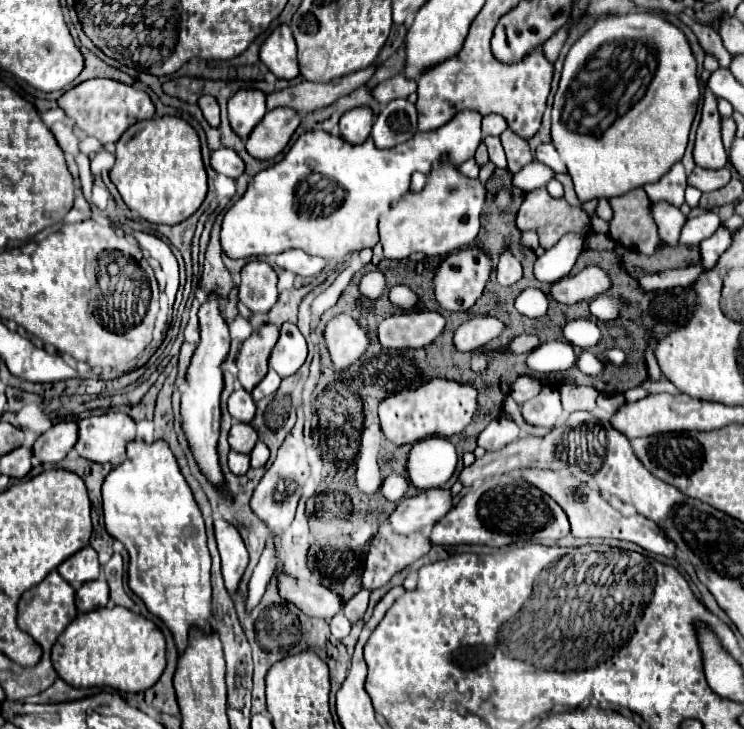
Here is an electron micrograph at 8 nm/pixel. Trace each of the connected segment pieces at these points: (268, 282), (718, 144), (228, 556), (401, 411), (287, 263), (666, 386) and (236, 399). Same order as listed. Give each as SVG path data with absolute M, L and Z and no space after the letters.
M252 260L242 268L242 284L238 288L238 304L242 304L250 316L266 314L278 300L276 272L270 264Z
M704 84L704 106L702 106L702 120L696 132L696 146L694 146L694 160L702 168L724 168L726 166L726 152L720 134L722 116L718 114L718 98L712 90Z
M222 518L214 520L214 536L216 536L218 552L222 558L224 586L230 594L234 594L238 590L238 582L248 564L248 550L244 546L238 530Z
M446 378L428 380L420 384L416 390L390 394L378 406L382 432L394 446L412 446L424 438L430 438L432 434L450 438L454 434L460 434L470 424L474 408L464 410L464 404L476 404L476 396L478 392L474 386Z
M286 250L282 254L276 256L276 266L290 270L298 276L316 276L324 270L326 260L324 258L316 258L316 256L308 256L302 250Z
M662 378L662 380L658 380L658 382L646 380L642 386L644 386L646 390L650 390L652 394L654 394L654 392L672 392L672 384L670 384L670 380L666 380L666 378Z
M244 388L234 390L228 398L228 412L232 414L232 418L236 422L250 422L256 414L256 404L254 404L250 392L246 392Z

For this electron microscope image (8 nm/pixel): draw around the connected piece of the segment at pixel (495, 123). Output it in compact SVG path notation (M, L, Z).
M488 114L482 120L482 134L484 136L500 136L506 128L508 128L506 120L502 116L498 116L498 114Z

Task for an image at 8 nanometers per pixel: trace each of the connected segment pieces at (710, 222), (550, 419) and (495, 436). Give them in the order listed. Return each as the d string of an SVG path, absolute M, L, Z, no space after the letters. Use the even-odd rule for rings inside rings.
M704 212L696 218L690 218L686 220L686 224L682 226L682 232L680 232L680 240L678 244L684 244L684 246L694 246L694 244L700 244L704 238L712 236L712 232L720 226L720 218L712 212Z
M538 394L522 404L522 416L532 426L552 428L562 416L560 394Z
M496 420L478 436L478 446L486 450L500 450L518 438L518 426L512 420Z

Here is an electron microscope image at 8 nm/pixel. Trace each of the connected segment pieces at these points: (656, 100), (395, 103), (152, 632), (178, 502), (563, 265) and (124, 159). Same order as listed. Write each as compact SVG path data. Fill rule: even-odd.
M628 12L600 18L570 48L564 60L560 86L552 106L552 142L560 158L568 166L568 174L574 180L578 198L590 200L590 198L622 196L638 186L660 180L684 156L698 100L700 100L700 88L696 76L696 58L692 54L688 38L678 26L650 12L640 14ZM612 94L616 94L614 96L616 110L620 112L620 108L626 108L626 114L618 116L610 124L610 128L606 128L598 136L590 132L584 134L584 128L580 128L580 118L582 114L586 114L586 102L596 102L600 104L600 108L608 108L604 102Z
M392 100L376 118L370 138L378 148L394 148L416 134L416 106L408 100Z
M122 606L78 614L52 648L56 674L74 688L110 686L122 692L140 692L154 686L166 666L166 642L158 626Z
M134 440L128 444L126 448L126 456L128 460L124 460L120 466L114 468L114 472L110 472L102 484L102 500L104 500L104 518L106 518L106 530L112 538L120 540L124 544L124 548L128 550L130 554L130 566L128 566L128 586L130 590L146 604L148 612L158 616L172 632L174 636L174 642L176 642L176 648L178 648L178 654L182 654L186 648L188 648L188 636L190 636L190 628L196 626L200 628L202 632L212 632L212 586L210 586L210 554L208 554L208 548L206 548L206 530L204 530L204 520L202 520L202 514L200 514L200 508L198 504L194 502L194 496L184 480L184 476L180 474L180 468L176 464L176 458L172 454L172 450L168 448L168 444L164 440L158 440L154 444L146 444L146 442L140 442L140 440Z
M578 234L564 236L556 246L546 250L534 264L534 276L540 282L554 284L570 274L580 252L584 250L584 238Z
M176 116L150 118L134 124L116 142L116 164L110 180L124 204L152 224L178 224L190 218L206 198L206 170L196 130Z

